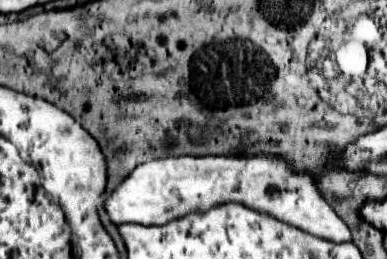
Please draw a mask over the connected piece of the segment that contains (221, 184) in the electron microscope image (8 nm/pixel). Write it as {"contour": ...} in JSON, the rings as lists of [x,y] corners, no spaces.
{"contour":[[[178,156],[152,160],[136,166],[136,170],[112,192],[104,208],[112,222],[126,224],[166,224],[174,218],[184,218],[192,212],[206,212],[218,204],[238,202],[276,220],[296,226],[318,238],[348,242],[352,234],[344,220],[320,196],[308,172],[294,172],[284,160],[258,156]]]}

